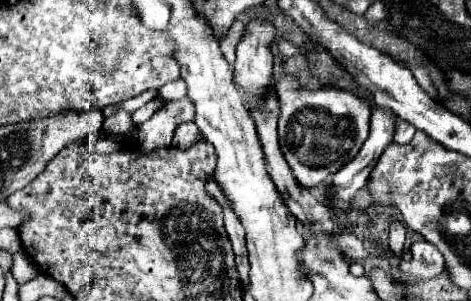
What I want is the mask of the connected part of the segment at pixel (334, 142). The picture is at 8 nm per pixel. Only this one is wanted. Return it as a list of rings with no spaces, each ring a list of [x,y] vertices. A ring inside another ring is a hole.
[[[282,77],[276,81],[276,93],[280,97],[280,121],[278,135],[282,153],[296,177],[298,185],[312,189],[322,183],[330,183],[334,173],[352,161],[370,133],[370,109],[368,99],[360,99],[350,91],[338,89],[304,89],[294,77]]]

